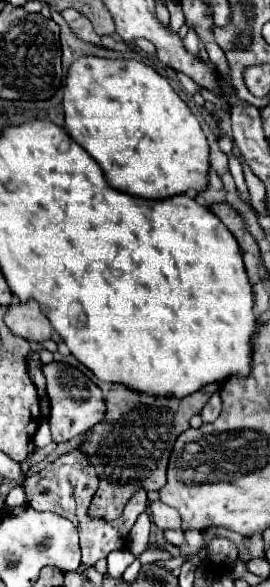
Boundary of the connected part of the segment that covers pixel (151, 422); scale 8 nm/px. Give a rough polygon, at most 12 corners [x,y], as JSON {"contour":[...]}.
{"contour":[[122,384],[82,452],[100,476],[90,518],[160,490],[176,438],[220,384],[154,396]]}

